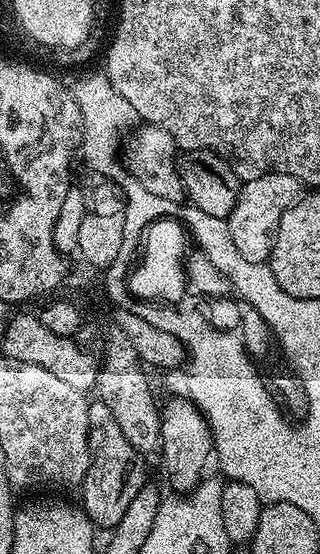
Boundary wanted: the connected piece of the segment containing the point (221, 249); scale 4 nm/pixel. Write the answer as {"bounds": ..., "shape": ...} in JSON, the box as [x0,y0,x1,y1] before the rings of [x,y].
{"bounds":[160,204,290,334],"shape":[[[163,204],[160,208],[164,212],[176,211],[184,216],[184,220],[192,223],[192,228],[196,231],[197,245],[204,247],[202,252],[203,259],[214,262],[216,266],[224,269],[224,272],[231,276],[231,282],[234,286],[238,286],[239,293],[243,293],[247,300],[263,313],[264,317],[272,323],[273,334],[278,334],[278,324],[276,324],[276,316],[280,316],[282,310],[282,302],[290,299],[290,294],[286,294],[286,290],[282,290],[282,286],[278,286],[278,282],[274,278],[271,267],[267,263],[259,264],[258,262],[246,262],[246,258],[242,258],[242,254],[238,254],[238,246],[234,246],[234,238],[230,238],[230,230],[228,229],[227,220],[222,218],[214,218],[210,214],[202,214],[202,210],[179,204]]]}

